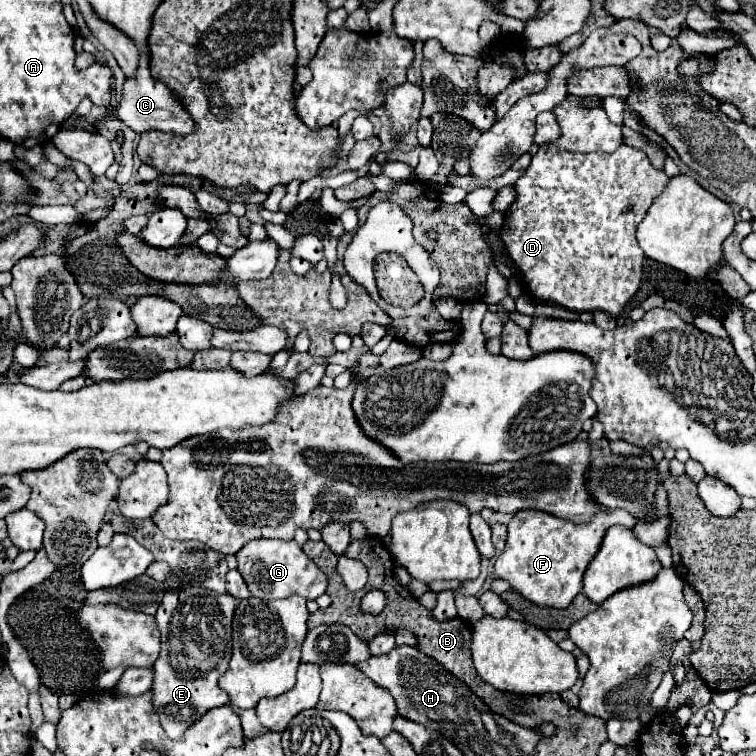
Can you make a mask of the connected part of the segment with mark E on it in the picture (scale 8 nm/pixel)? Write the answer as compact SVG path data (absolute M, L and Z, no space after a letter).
M187 585L183 591L165 591L155 613L161 633L161 655L153 667L151 693L153 707L169 739L183 737L185 729L199 721L203 713L229 703L229 695L219 687L219 677L227 671L231 659L231 619L237 603L229 593L215 595L193 585Z

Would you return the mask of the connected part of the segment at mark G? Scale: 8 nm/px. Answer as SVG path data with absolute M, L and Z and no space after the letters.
M255 539L249 541L243 549L239 549L237 569L243 575L253 597L261 597L263 601L283 599L291 595L301 595L305 599L317 599L327 589L325 573L303 553L303 549L291 541L273 541L273 539Z

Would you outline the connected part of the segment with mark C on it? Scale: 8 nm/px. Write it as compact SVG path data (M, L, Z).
M141 55L141 59L139 59L139 69L137 69L135 77L125 81L123 99L121 99L121 105L115 109L115 113L135 133L159 129L163 133L183 135L183 133L193 133L193 129L197 129L193 125L193 117L189 117L189 113L185 113L185 105L181 105L181 101L177 101L177 97L173 97L173 91L169 87L161 85L161 81L151 77L149 69L145 67L145 55Z

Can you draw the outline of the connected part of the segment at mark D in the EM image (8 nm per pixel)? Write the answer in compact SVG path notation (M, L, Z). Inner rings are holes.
M621 145L617 149L617 153L571 153L571 151L555 149L555 147L539 147L539 151L531 159L531 165L527 167L527 171L515 183L517 199L507 209L505 225L503 225L503 231L501 231L501 239L503 239L505 247L507 247L507 253L517 263L517 267L523 271L527 287L531 289L531 295L537 297L537 301L555 301L555 303L571 309L571 311L607 311L609 315L619 317L625 303L637 293L637 289L641 285L641 275L643 275L643 257L645 255L641 253L641 247L637 245L635 229L641 223L641 217L645 217L645 213L647 213L649 205L653 203L653 199L665 187L667 179L669 177L665 175L665 171L657 171L649 163L645 151L641 151L637 147L629 147L629 145Z

